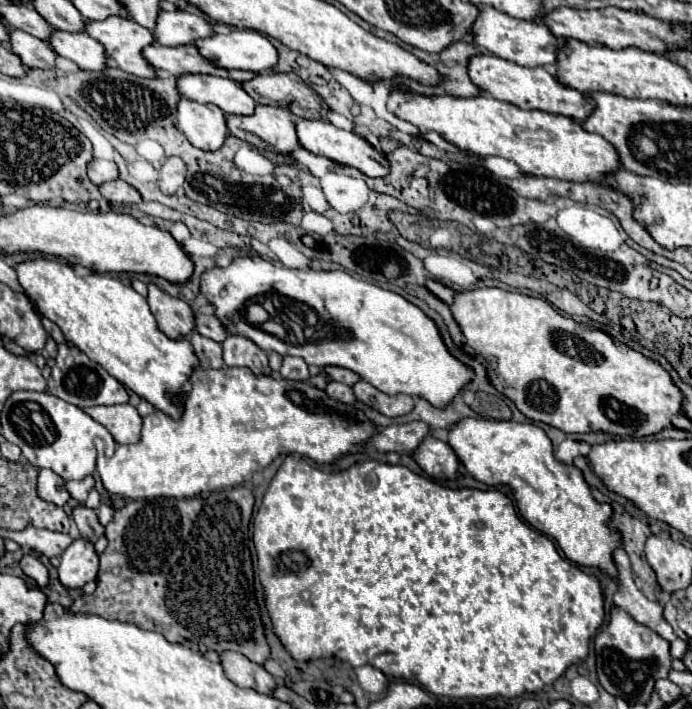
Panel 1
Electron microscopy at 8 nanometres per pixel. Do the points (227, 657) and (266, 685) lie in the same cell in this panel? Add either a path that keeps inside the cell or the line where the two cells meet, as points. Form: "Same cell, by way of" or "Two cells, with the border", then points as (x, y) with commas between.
Same cell, by way of (259, 675)

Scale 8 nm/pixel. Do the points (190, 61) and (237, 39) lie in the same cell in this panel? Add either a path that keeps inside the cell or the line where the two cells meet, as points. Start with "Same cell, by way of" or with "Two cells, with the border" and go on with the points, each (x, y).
Two cells, with the border (191, 43), (199, 52), (199, 55), (203, 56), (203, 59), (210, 60), (216, 66), (227, 68), (228, 70), (236, 69), (256, 74)

